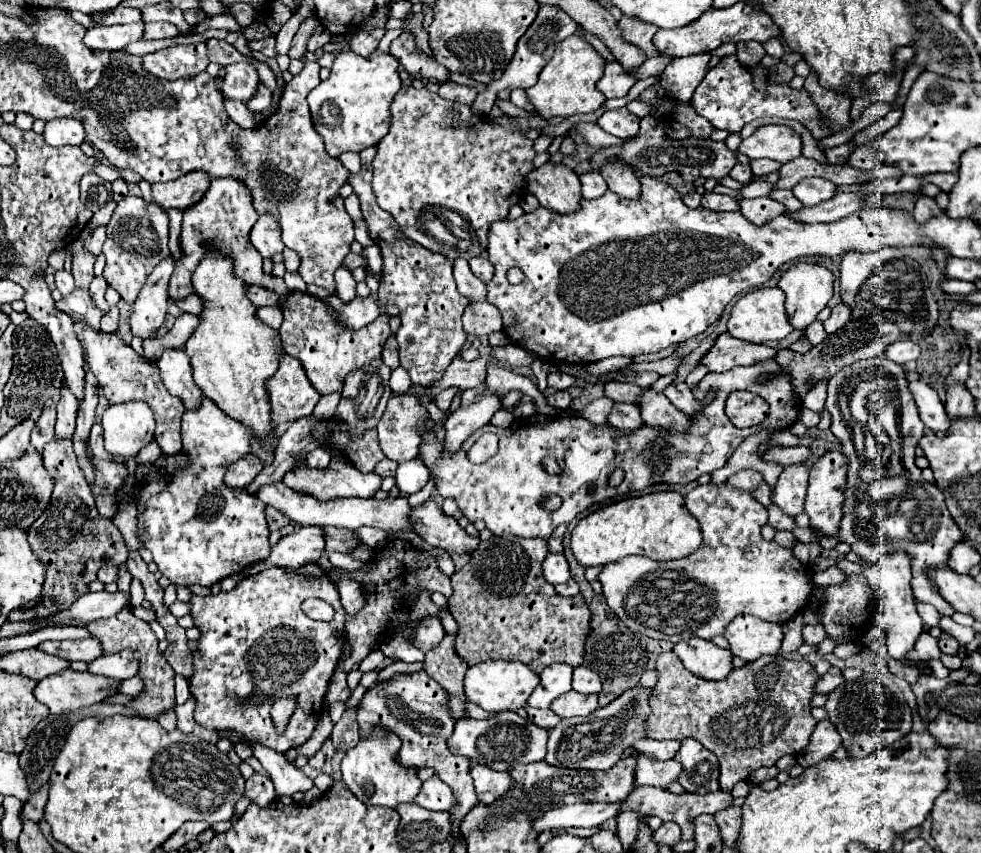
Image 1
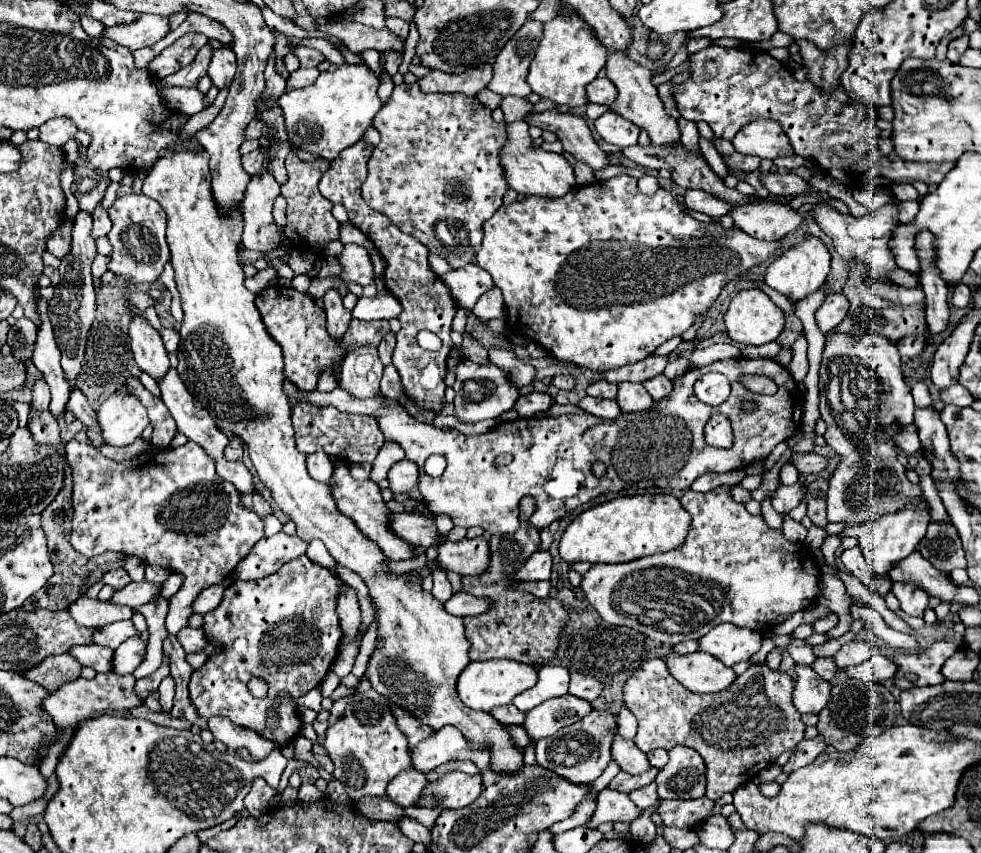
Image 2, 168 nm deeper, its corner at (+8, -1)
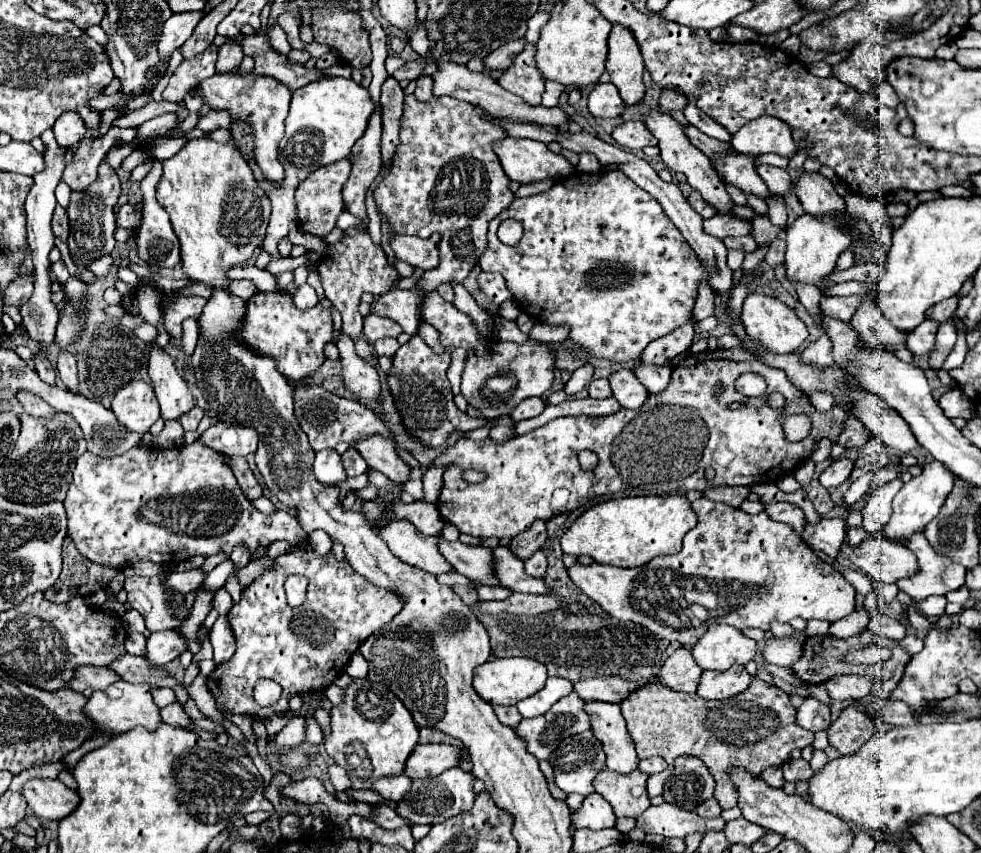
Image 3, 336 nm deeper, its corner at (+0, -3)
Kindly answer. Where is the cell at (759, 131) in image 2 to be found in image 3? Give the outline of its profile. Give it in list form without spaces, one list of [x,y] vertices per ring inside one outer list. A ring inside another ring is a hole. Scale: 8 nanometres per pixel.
[[[758,116],[746,126],[742,126],[730,140],[734,150],[744,154],[780,154],[780,156],[792,156],[794,154],[794,142],[790,134],[790,126],[774,116]]]

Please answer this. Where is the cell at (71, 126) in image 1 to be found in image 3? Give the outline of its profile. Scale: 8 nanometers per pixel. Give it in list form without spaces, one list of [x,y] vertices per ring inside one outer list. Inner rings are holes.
[[[64,112],[52,130],[56,134],[58,144],[64,148],[76,146],[86,136],[84,120],[80,118],[80,114],[74,114],[74,112]]]

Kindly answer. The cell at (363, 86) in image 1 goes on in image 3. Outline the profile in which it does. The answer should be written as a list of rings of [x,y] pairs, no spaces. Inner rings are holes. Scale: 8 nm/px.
[[[322,78],[292,92],[292,104],[286,118],[286,134],[280,140],[280,164],[284,166],[284,186],[280,186],[280,190],[272,190],[270,186],[264,188],[272,200],[272,216],[262,248],[270,252],[272,258],[280,258],[276,248],[280,238],[284,238],[290,228],[298,224],[294,192],[300,182],[304,182],[304,178],[320,166],[348,158],[354,142],[364,134],[372,112],[374,104],[370,100],[368,90],[364,90],[354,80]]]

